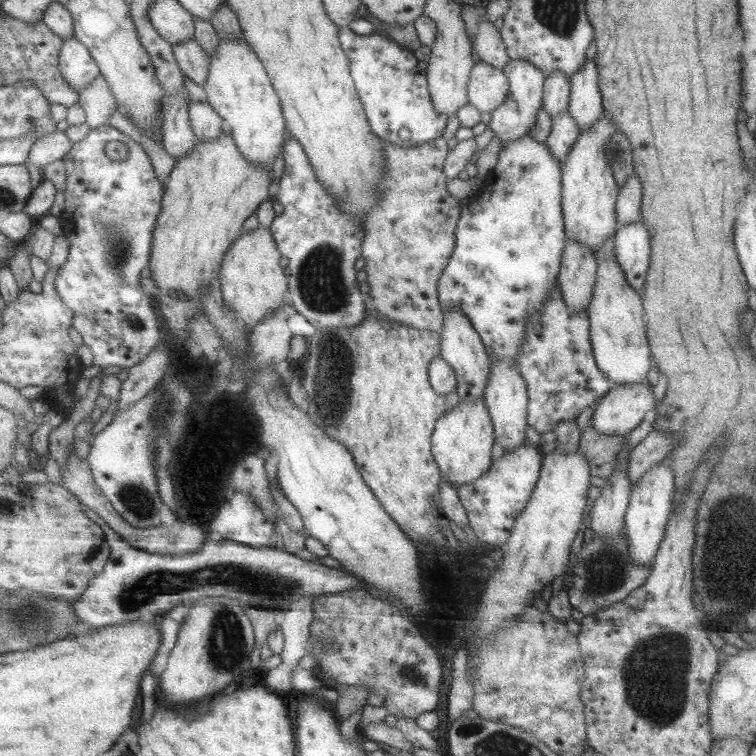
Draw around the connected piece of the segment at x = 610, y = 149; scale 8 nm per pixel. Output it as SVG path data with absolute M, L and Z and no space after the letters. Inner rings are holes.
M616 131L605 144L606 162L619 188L622 188L635 172L634 155L630 141L625 134Z

